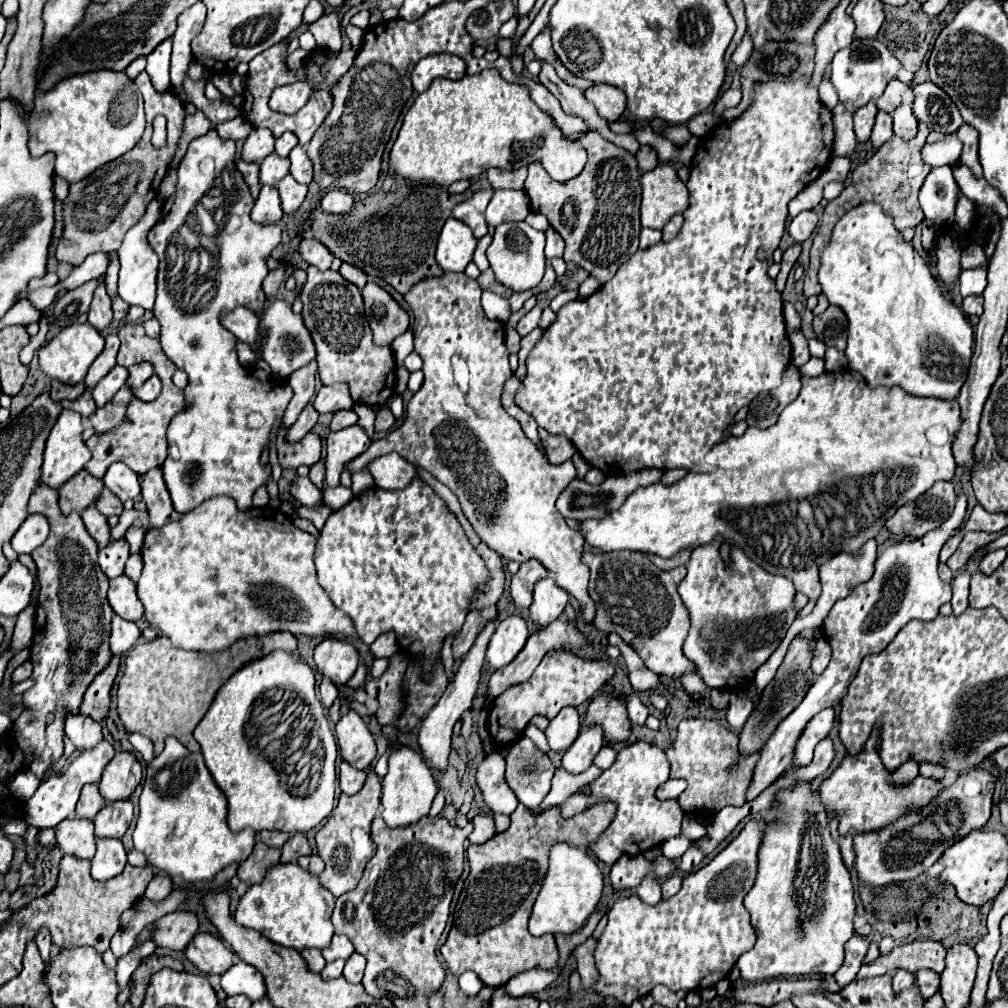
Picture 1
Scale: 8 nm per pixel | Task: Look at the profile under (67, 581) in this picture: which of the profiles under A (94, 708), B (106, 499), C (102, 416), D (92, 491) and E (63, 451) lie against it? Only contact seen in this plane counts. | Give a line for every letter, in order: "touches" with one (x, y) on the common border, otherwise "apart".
A: touches (91, 682)
B: apart
C: apart
D: touches (60, 508)
E: touches (49, 486)

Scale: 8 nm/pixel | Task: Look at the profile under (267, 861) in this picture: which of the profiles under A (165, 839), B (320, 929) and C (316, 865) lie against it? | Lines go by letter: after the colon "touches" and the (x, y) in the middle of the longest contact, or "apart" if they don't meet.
A: touches (251, 851)
B: touches (265, 875)
C: apart

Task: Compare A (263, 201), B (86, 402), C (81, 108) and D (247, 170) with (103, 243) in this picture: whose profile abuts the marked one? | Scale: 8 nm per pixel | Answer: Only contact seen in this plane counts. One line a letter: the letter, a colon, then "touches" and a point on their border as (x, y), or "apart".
A: apart
B: apart
C: touches (135, 143)
D: apart

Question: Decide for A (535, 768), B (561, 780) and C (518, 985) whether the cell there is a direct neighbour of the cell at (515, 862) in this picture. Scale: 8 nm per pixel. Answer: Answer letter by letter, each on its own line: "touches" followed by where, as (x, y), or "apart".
A: touches (525, 806)
B: touches (545, 808)
C: touches (528, 970)

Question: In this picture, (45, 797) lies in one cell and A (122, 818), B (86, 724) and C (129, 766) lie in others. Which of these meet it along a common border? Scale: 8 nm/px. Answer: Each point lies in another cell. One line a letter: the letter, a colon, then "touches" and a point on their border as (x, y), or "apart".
A: apart
B: touches (92, 748)
C: touches (105, 767)

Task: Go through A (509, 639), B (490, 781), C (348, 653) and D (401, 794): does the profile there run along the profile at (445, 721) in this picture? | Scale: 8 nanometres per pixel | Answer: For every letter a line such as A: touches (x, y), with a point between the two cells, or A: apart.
A: touches (489, 641)
B: apart
C: apart
D: touches (428, 764)

